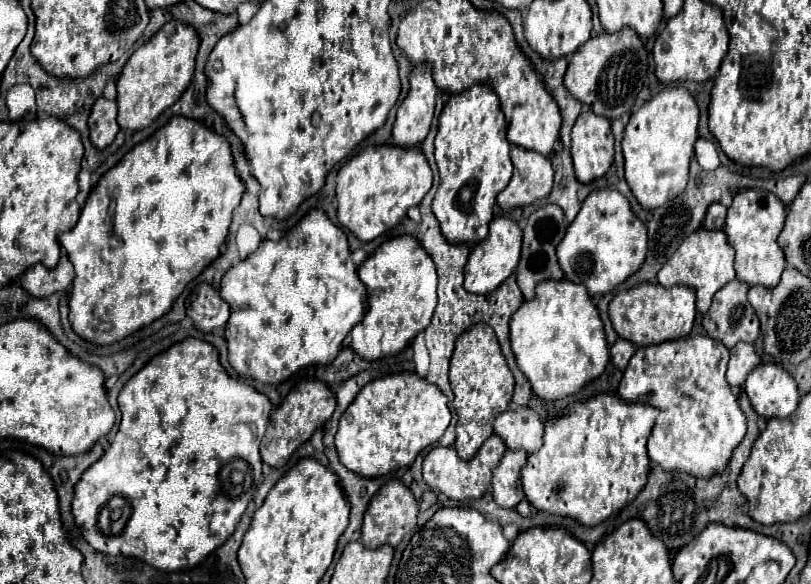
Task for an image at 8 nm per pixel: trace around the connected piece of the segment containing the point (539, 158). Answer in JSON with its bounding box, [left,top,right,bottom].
[497,146,553,210]

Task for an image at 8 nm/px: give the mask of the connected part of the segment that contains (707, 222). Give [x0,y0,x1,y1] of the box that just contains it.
[703,202,727,230]

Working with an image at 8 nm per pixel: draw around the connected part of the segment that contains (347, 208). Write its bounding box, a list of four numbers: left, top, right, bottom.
[337,144,431,242]

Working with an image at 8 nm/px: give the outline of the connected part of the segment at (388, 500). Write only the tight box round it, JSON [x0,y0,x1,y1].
[361,478,419,548]

